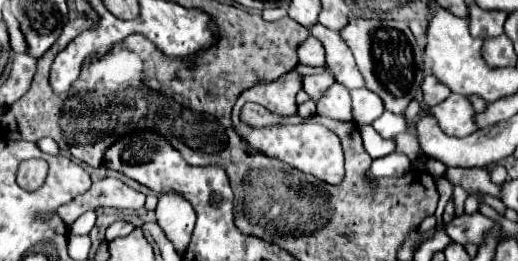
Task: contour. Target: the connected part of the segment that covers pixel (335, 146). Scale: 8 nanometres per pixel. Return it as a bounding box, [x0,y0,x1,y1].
[263,124,343,184]

